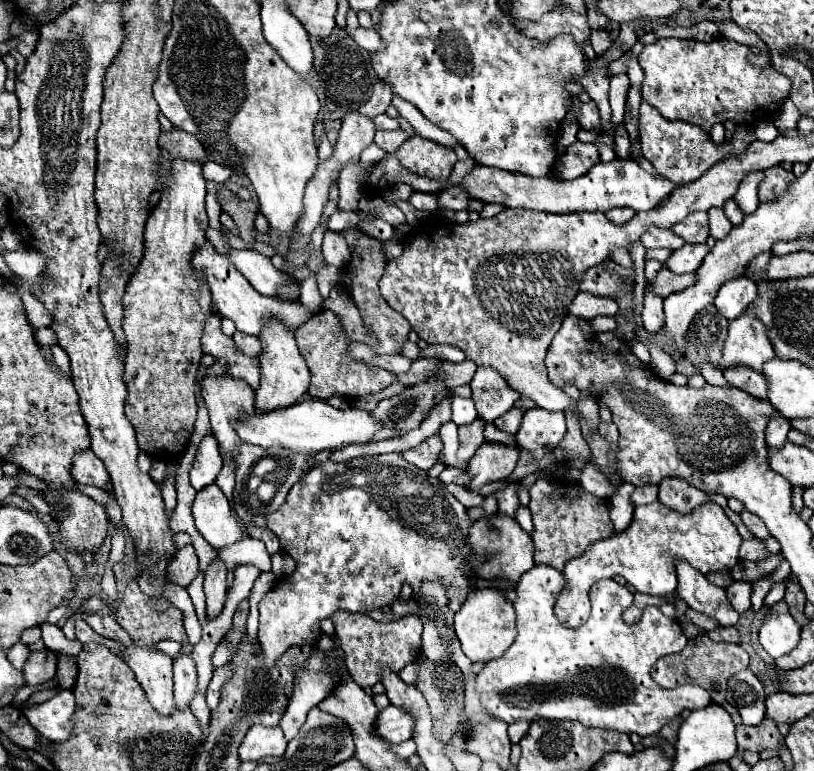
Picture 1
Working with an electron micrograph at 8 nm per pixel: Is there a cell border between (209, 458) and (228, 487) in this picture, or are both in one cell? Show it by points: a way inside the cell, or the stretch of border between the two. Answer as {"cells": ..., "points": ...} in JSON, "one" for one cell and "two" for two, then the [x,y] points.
{"cells":"two","points":[[215,483],[216,478],[223,467],[223,458],[219,451],[220,447]]}

